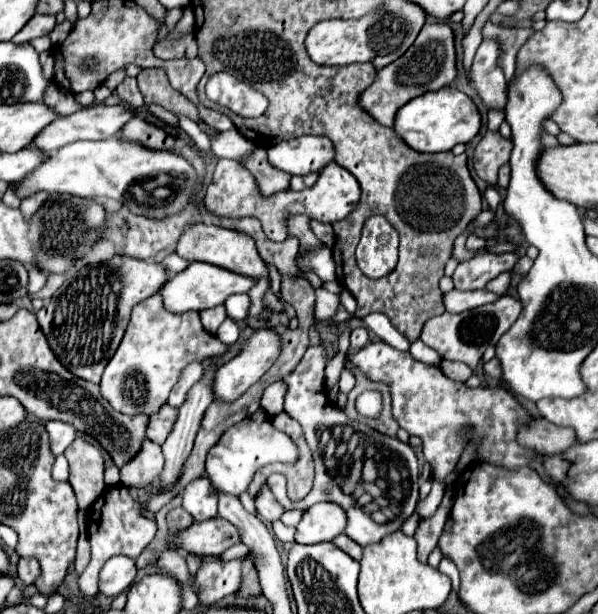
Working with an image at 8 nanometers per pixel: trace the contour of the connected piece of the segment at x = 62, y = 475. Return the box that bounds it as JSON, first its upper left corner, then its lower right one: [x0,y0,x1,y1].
[53,455,69,481]

